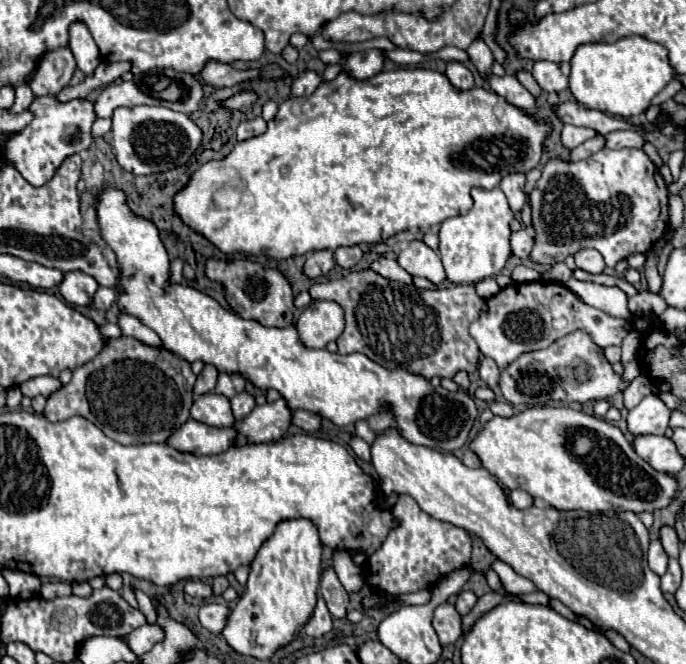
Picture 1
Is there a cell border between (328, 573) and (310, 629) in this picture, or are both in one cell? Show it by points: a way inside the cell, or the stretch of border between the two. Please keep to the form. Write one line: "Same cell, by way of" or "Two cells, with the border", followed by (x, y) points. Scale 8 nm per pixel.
Two cells, with the border (318, 593), (324, 598), (326, 607), (328, 608), (328, 611), (331, 613), (331, 616), (333, 618)

